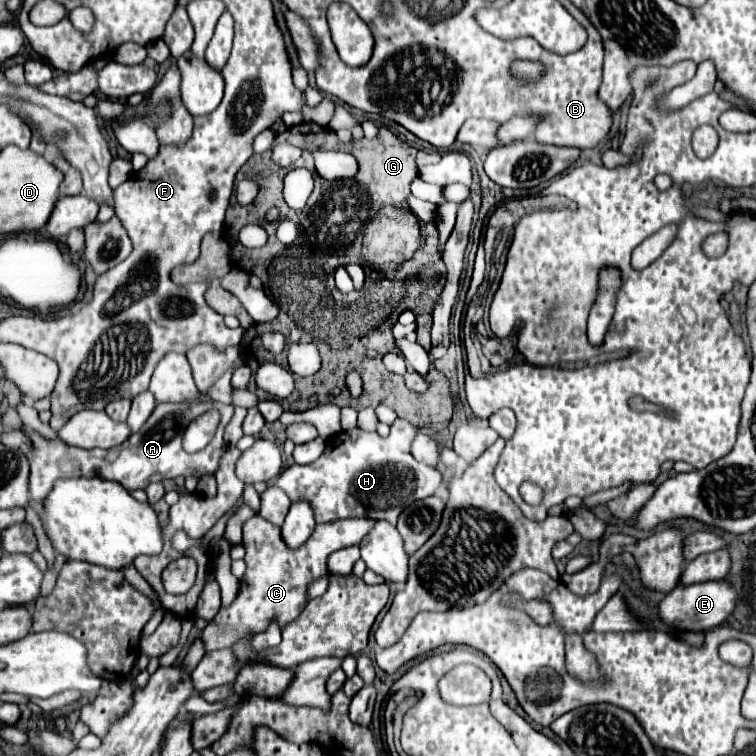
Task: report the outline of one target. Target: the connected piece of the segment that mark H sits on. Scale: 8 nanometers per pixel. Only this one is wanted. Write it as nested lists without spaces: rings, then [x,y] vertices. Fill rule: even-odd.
[[[396,420],[386,438],[360,428],[340,432],[326,442],[324,454],[306,466],[292,464],[276,484],[290,496],[292,502],[308,500],[314,508],[316,522],[338,518],[372,518],[396,524],[398,514],[416,500],[432,496],[442,482],[434,466],[420,464],[410,454],[410,442],[416,428],[406,420]]]

